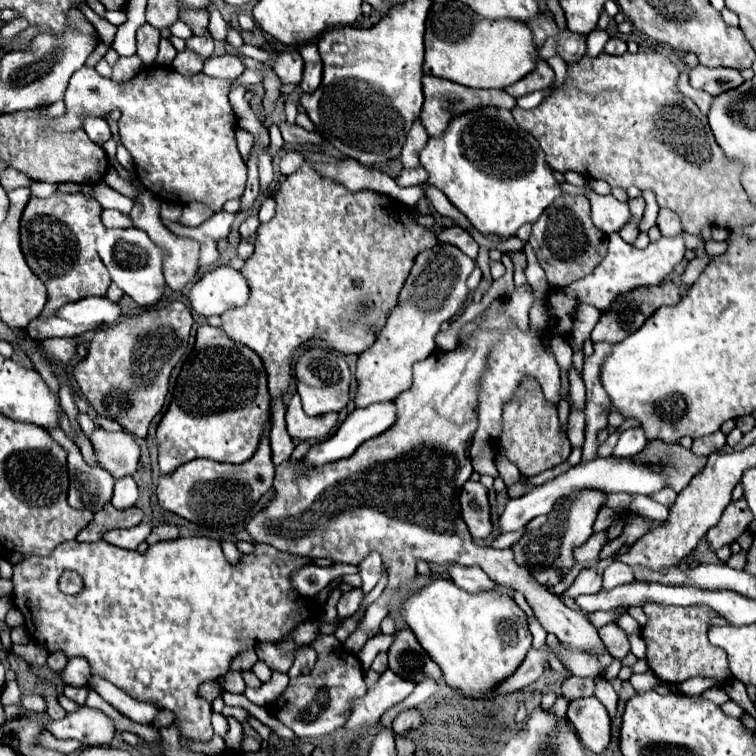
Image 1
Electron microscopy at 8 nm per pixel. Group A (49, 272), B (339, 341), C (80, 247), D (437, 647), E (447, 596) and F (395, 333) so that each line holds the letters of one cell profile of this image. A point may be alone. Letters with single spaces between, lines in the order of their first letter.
A C
B
D E
F

